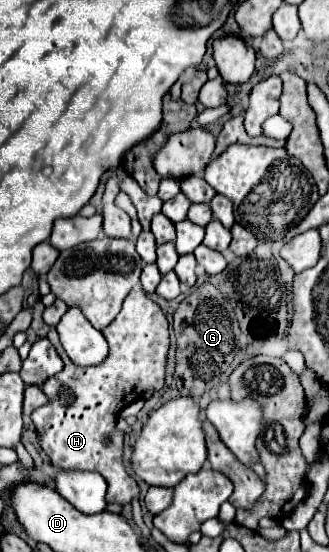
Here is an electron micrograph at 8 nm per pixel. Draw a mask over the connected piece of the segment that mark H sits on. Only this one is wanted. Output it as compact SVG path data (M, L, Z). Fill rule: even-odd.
M133 288L125 298L125 306L119 316L103 330L111 354L99 366L75 366L59 344L57 330L51 328L47 338L55 346L57 354L65 362L65 368L51 376L41 390L49 402L39 406L31 420L35 424L39 444L49 456L55 468L83 468L99 472L107 480L111 492L109 504L129 504L139 496L137 482L127 474L123 466L123 432L115 428L119 412L139 400L149 388L159 390L165 382L165 360L169 350L169 322L163 310L141 288ZM111 436L111 444L103 444L103 438Z

